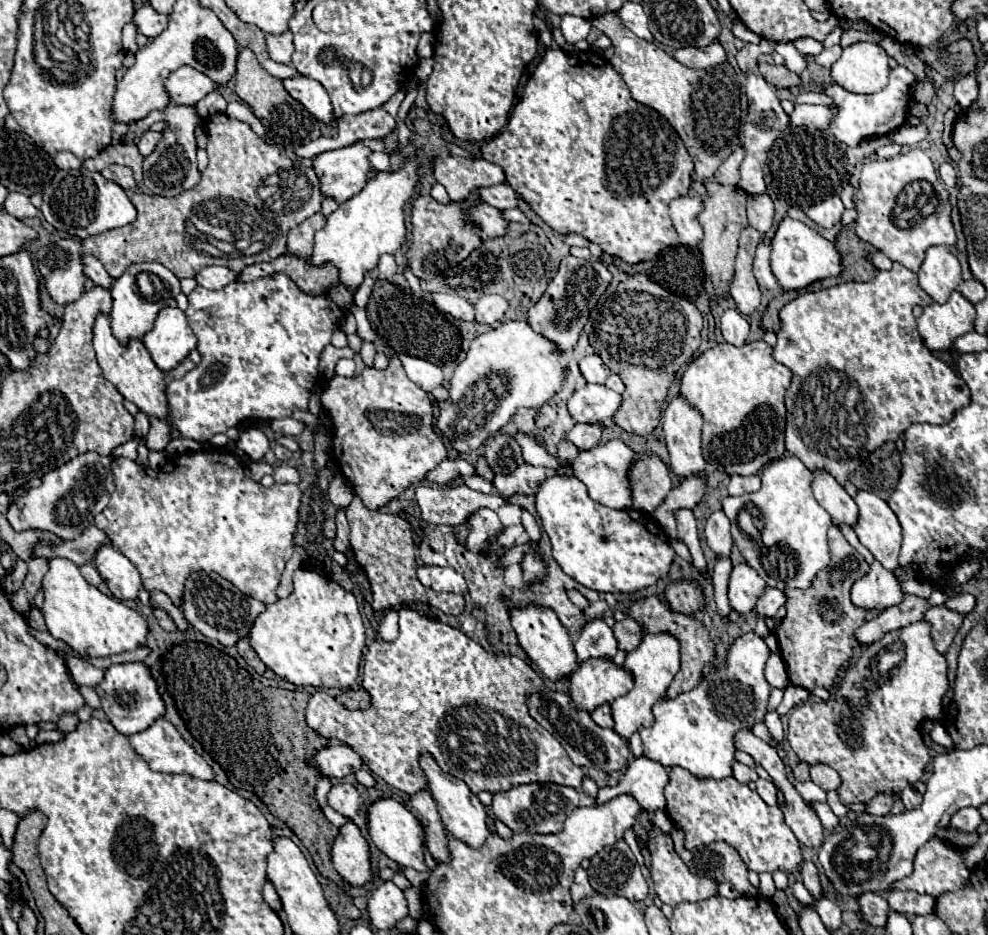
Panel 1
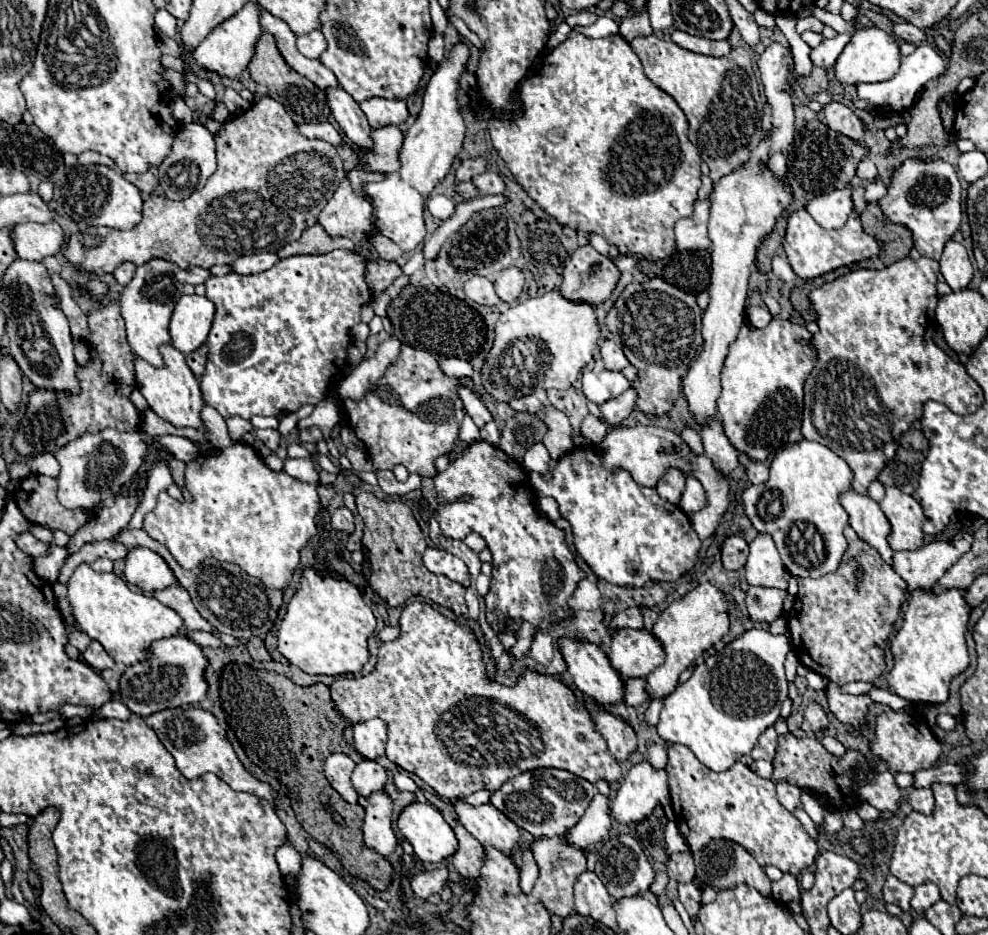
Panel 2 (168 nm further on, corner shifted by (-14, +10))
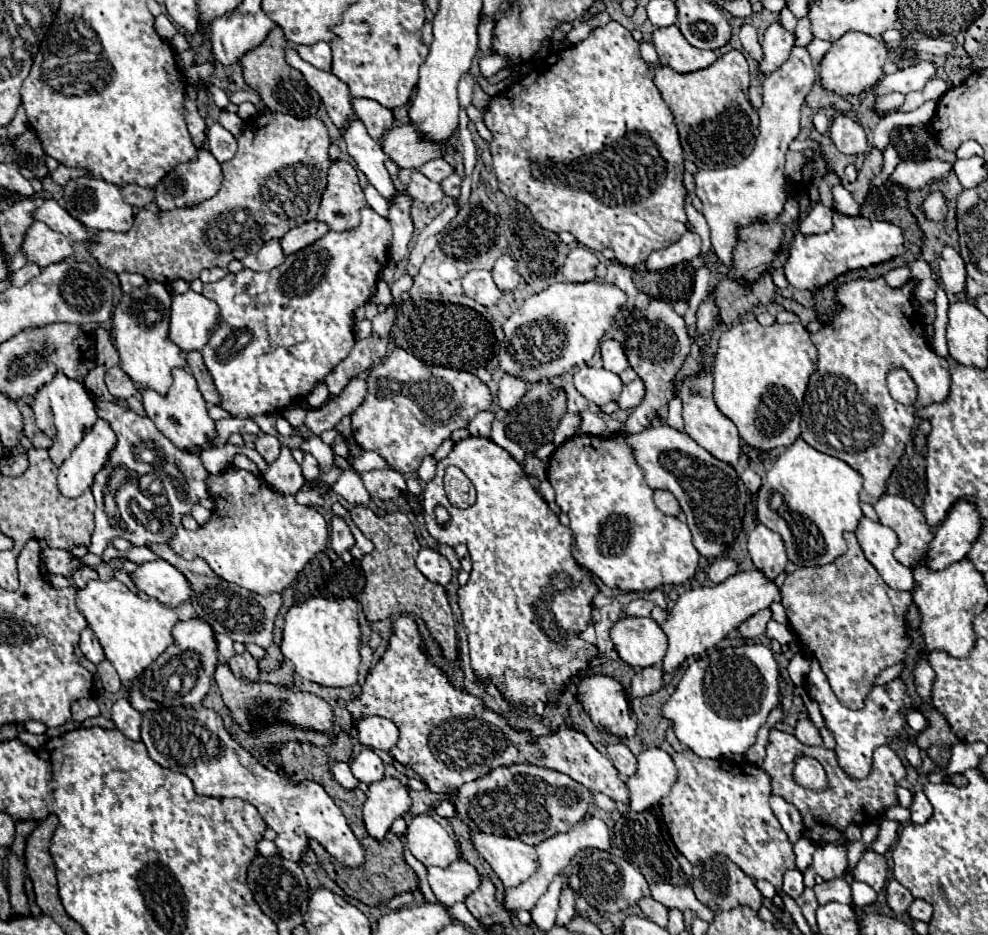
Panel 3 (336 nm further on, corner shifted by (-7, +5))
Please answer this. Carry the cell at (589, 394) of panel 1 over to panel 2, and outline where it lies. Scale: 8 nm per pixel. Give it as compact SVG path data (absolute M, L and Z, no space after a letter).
M585 371L581 381L585 397L597 405L615 399L631 387L631 383L617 371Z

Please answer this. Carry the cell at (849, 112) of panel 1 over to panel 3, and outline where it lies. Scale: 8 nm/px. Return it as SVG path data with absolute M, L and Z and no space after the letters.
M918 60L916 64L898 70L890 76L884 76L876 88L878 96L886 96L890 92L902 92L908 94L912 90L922 90L924 84L936 76L936 66L928 60Z

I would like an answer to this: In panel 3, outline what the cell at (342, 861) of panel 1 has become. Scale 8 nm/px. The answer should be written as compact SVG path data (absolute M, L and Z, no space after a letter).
M390 776L370 784L368 800L364 802L364 822L370 836L382 840L392 822L404 816L412 806L408 786Z

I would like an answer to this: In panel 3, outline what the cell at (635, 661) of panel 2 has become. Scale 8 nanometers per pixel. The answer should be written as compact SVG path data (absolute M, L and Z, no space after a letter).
M624 616L612 626L610 636L620 658L634 668L660 664L668 648L668 638L664 630L650 616Z

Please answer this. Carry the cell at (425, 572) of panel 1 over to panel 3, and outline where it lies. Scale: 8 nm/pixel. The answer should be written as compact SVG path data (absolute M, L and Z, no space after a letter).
M422 548L416 556L416 566L418 570L430 580L430 582L436 582L436 584L442 584L446 586L450 580L452 580L452 568L450 568L450 562L436 550L432 548Z

